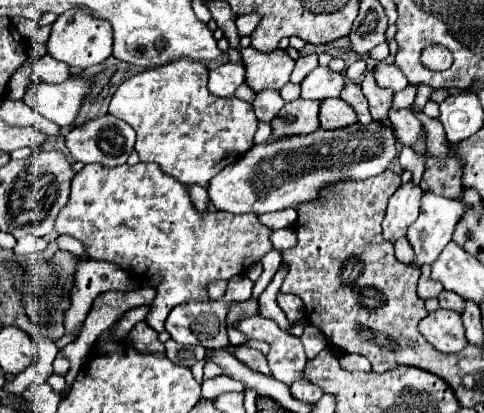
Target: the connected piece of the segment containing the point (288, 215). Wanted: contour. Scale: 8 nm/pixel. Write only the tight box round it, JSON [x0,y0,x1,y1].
[259,208,297,230]

